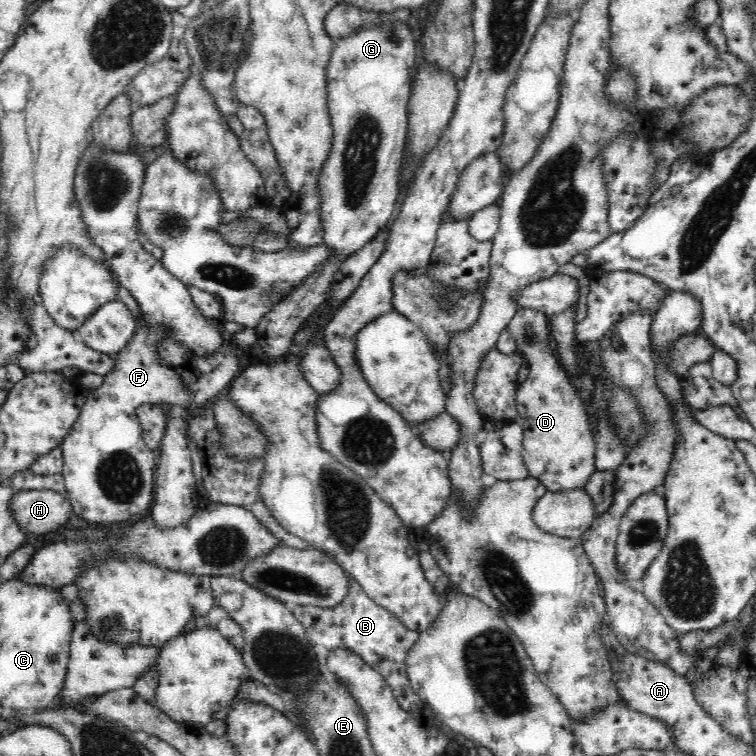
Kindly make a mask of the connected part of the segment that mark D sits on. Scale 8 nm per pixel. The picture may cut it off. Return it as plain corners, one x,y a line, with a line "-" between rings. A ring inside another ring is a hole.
518,307
516,315
507,325
510,336
515,340
517,351
525,358
529,366
527,380
517,390
516,406
523,425
522,456
529,470
529,476
546,485
548,491
556,492
582,488
595,473
595,437
591,433
591,424
585,402
574,389
568,374
554,357
550,348
550,318
544,312

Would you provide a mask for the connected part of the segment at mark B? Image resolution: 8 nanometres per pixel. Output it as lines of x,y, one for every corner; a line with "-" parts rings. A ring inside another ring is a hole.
349,576
348,594
340,604
330,608
316,605
296,605
291,607
293,615
304,625
307,637
314,644
322,644
328,650
346,647
346,649
362,657
378,674
384,677
385,683
392,689
399,705
418,721
418,724
429,725
428,720
436,716
414,687
410,684
406,673
406,656
410,648
416,644
420,631
410,630
402,621
375,603
362,588
362,585

